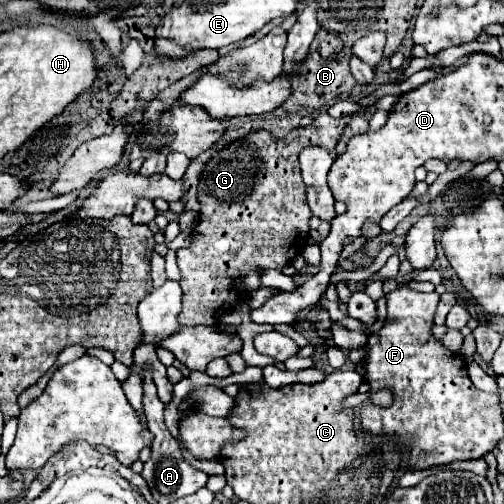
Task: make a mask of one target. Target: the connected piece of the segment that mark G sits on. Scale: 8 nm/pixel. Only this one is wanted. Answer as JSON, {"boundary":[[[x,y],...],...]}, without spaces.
{"boundary":[[[328,113],[316,115],[312,125],[316,127],[300,127],[288,133],[284,139],[274,139],[266,131],[250,133],[246,139],[240,139],[226,149],[222,149],[204,169],[202,173],[202,185],[200,185],[200,223],[194,229],[196,235],[190,235],[190,247],[178,249],[178,267],[182,273],[182,313],[178,315],[180,325],[196,327],[196,325],[214,325],[218,317],[226,307],[232,307],[236,303],[236,295],[232,291],[240,291],[240,281],[248,277],[250,271],[256,271],[262,275],[268,269],[278,269],[286,263],[290,263],[296,255],[302,253],[308,237],[308,221],[312,217],[310,207],[306,203],[306,185],[300,175],[300,163],[298,155],[300,149],[306,149],[308,145],[324,145],[324,149],[334,151],[336,143],[340,141],[340,135],[344,127],[348,125],[348,119],[352,115],[344,115],[342,119],[332,119]]]}

